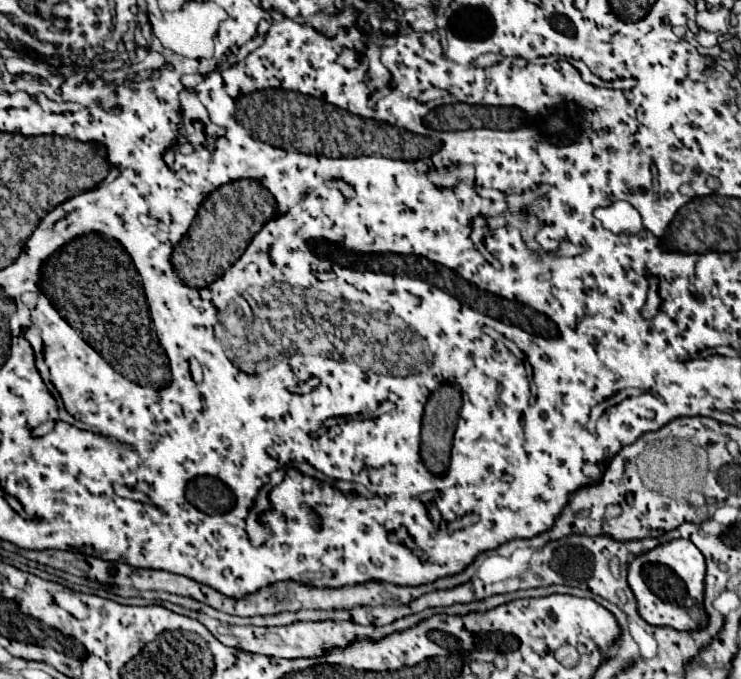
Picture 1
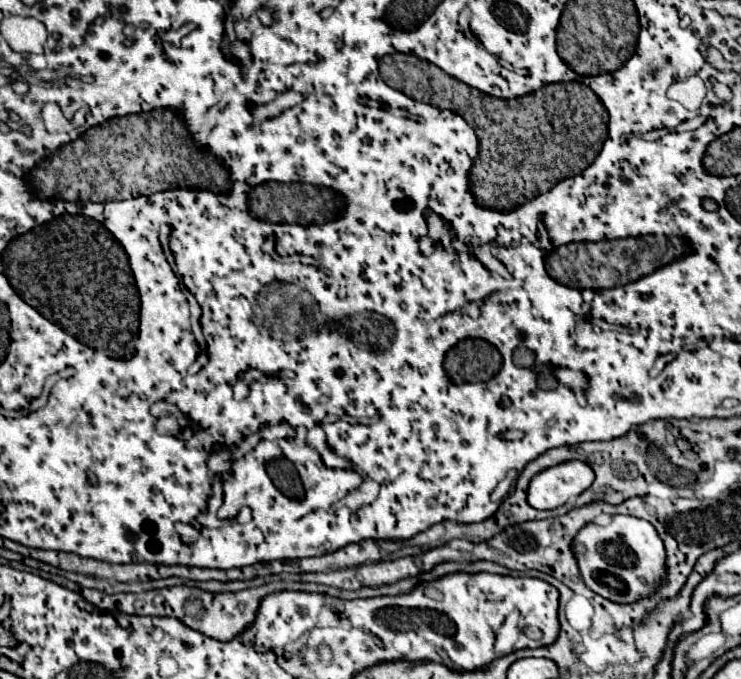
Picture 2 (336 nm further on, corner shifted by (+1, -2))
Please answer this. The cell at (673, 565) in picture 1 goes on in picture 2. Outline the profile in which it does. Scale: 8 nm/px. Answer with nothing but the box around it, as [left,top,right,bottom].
[573,515,665,603]

